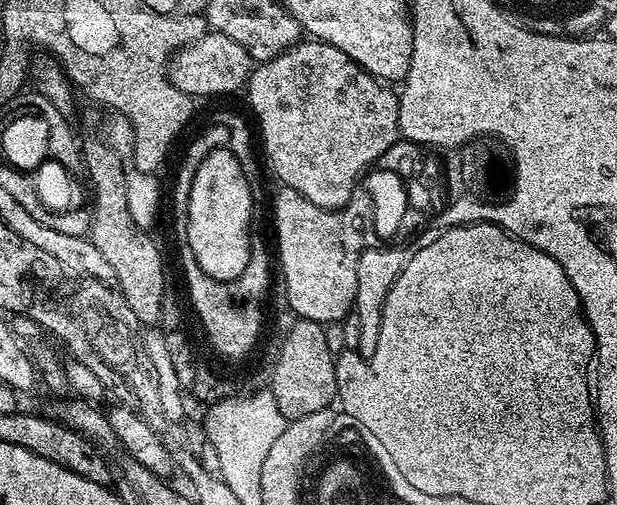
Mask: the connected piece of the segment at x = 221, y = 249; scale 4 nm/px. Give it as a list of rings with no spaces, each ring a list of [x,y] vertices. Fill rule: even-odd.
[[[229,147],[216,149],[202,159],[190,188],[186,244],[193,250],[197,266],[210,278],[233,280],[246,270],[254,243],[253,237],[248,237],[248,231],[252,228],[252,194],[254,194],[254,188],[243,176],[242,166],[239,165],[238,158]]]

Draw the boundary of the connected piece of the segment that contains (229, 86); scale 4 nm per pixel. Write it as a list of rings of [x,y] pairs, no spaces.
[[[209,31],[198,42],[190,42],[181,48],[168,62],[168,77],[172,84],[178,86],[188,96],[228,96],[245,87],[252,74],[254,61],[250,54],[234,38],[226,38],[226,34]]]

